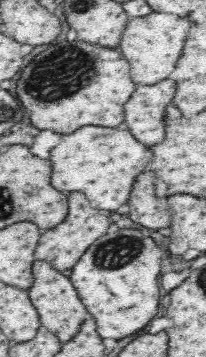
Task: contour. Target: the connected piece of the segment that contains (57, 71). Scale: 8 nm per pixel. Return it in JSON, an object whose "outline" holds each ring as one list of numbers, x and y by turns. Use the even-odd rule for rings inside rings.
{"outline":[[61,41,57,45,49,44,21,70,16,94,23,109,29,111,33,127,53,129,57,133,75,131,85,125,119,127,123,123,123,105,135,87,129,77,129,62,120,46,108,48,83,41]]}

